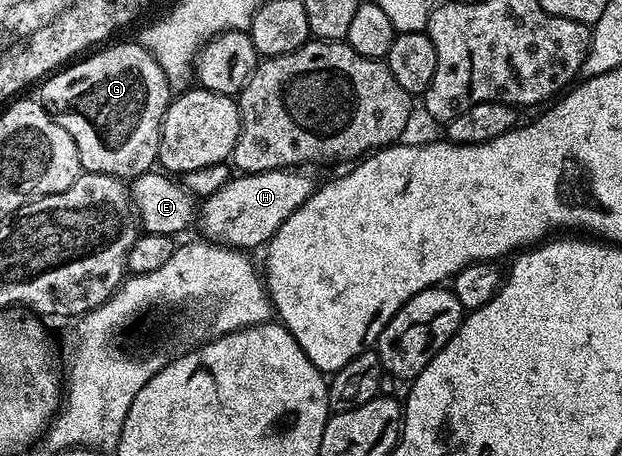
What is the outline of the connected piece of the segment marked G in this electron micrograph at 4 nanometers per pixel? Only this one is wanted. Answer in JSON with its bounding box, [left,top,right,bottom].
[40,43,172,178]

